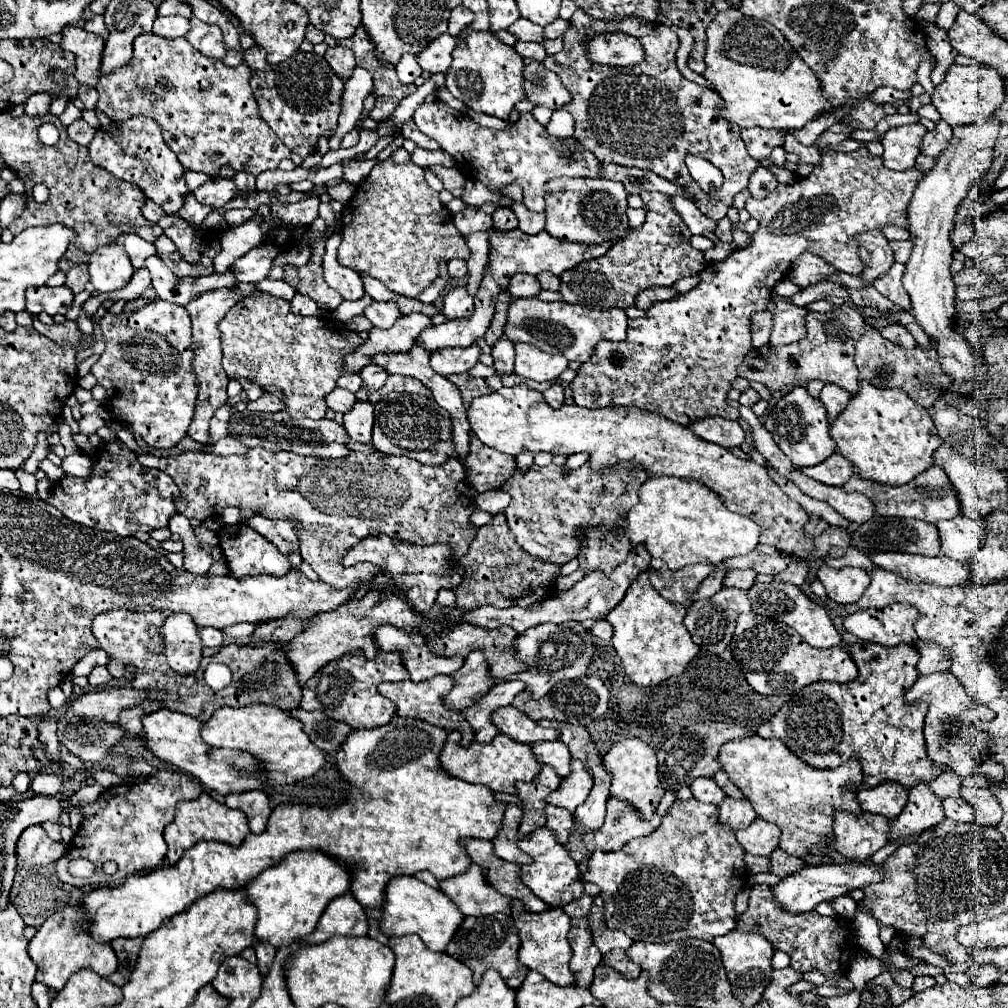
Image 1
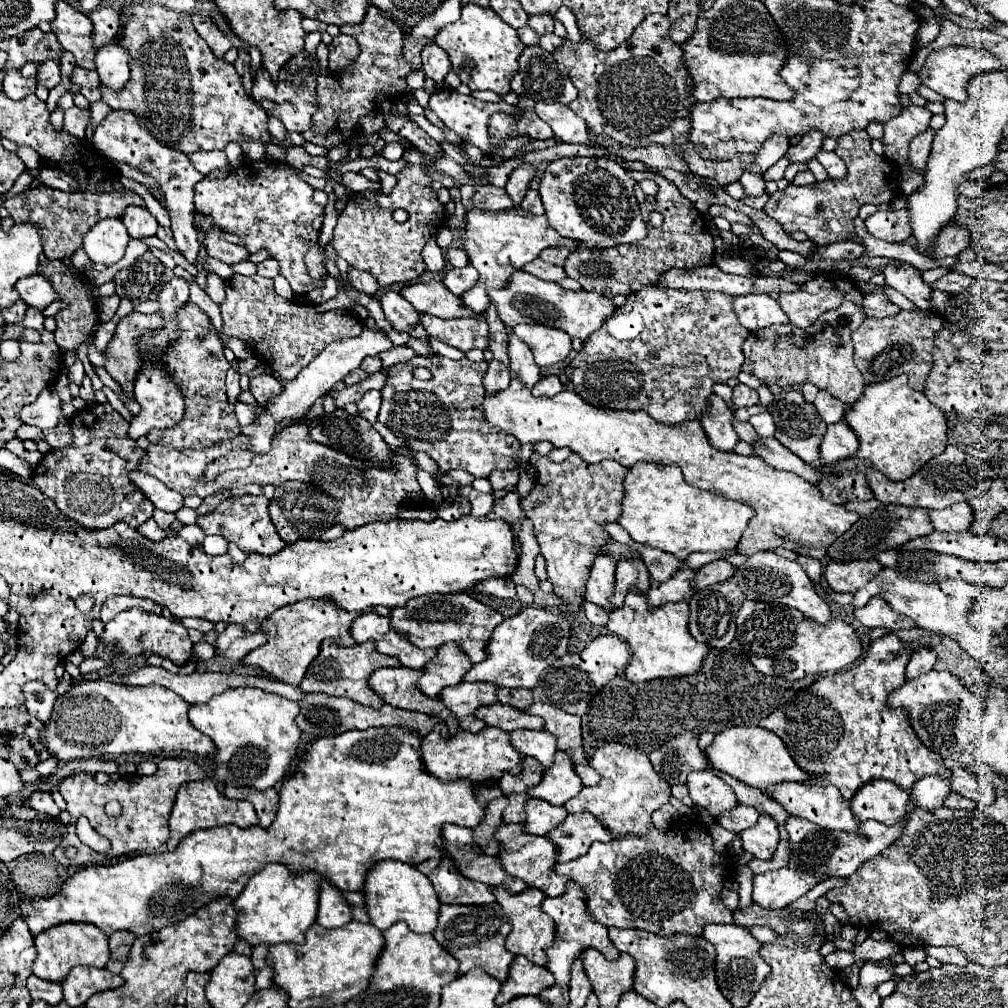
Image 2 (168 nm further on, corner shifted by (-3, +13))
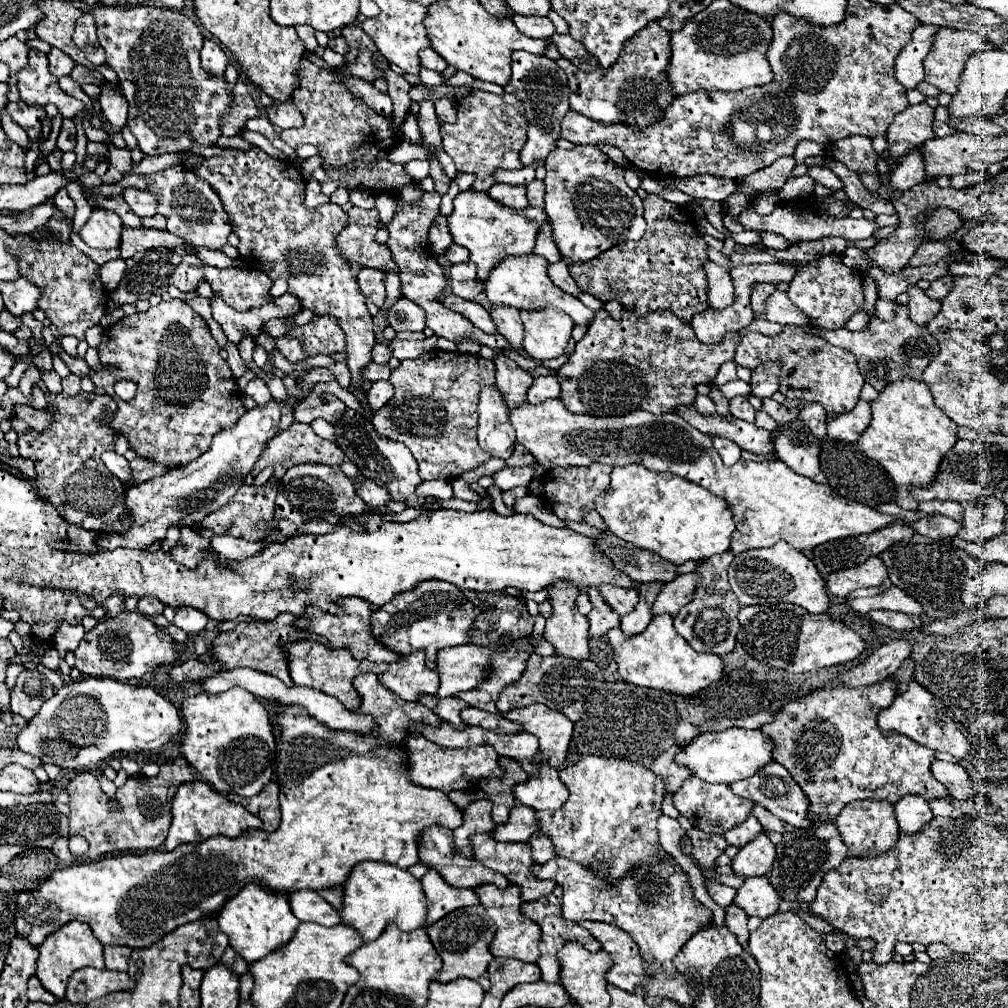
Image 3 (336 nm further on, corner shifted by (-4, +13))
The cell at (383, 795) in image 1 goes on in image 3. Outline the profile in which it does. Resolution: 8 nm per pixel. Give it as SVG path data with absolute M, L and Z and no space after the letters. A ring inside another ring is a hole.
M268 704L274 710L276 722L280 726L280 738L278 738L278 768L276 768L276 778L280 784L280 810L282 810L282 822L280 828L274 832L264 832L264 830L250 830L238 838L224 838L224 836L216 836L210 840L204 840L200 844L182 844L172 852L146 852L146 854L122 854L122 856L108 856L102 858L98 862L86 862L86 864L72 864L68 868L62 868L58 872L52 872L52 876L48 878L48 882L40 884L38 888L34 888L32 892L20 892L16 896L16 932L18 936L24 936L24 940L28 940L34 948L38 948L46 936L50 936L52 932L56 932L60 926L78 920L78 922L86 922L94 936L104 944L104 946L128 946L128 948L148 948L152 946L156 940L160 940L162 936L166 936L168 932L176 930L178 926L186 924L186 922L194 922L200 916L210 916L214 912L218 912L226 900L230 900L232 896L236 896L236 890L240 890L242 886L246 886L246 882L256 882L262 884L264 888L270 888L274 892L284 892L284 894L292 894L296 890L322 890L322 888L332 888L338 884L344 884L350 870L354 868L354 864L364 862L364 860L376 860L376 862L392 862L400 868L410 868L418 862L418 834L432 824L438 826L446 826L450 830L458 828L462 824L462 812L448 800L448 796L442 790L432 790L432 788L422 788L422 786L414 786L410 782L410 774L408 774L408 766L406 766L406 756L402 752L400 746L390 746L386 742L382 742L380 738L374 736L360 736L356 732L340 732L340 730L332 730L332 728L324 728L324 724L320 724L318 720L312 720L312 716L308 716L304 712L304 708L276 708L276 704Z

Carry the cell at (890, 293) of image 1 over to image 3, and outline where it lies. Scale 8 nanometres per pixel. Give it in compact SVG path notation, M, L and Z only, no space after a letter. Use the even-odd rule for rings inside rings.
M912 286L908 290L908 296L910 296L908 308L910 308L912 322L924 326L924 324L928 324L940 312L940 302L938 300L930 300L924 294L924 290L920 290L918 286Z

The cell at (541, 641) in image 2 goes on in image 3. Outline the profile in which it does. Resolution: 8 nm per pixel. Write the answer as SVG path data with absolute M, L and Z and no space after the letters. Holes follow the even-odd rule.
M506 644L496 646L454 646L436 654L436 672L440 676L440 688L434 696L454 696L464 690L476 688L488 674L488 660L494 652L504 650Z

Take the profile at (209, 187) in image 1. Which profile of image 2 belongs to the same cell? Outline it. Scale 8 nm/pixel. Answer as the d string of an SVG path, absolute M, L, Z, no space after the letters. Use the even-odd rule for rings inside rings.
M221 150L193 152L193 154L189 154L189 160L203 174L207 174L211 170L217 170L217 168L225 168L225 154Z

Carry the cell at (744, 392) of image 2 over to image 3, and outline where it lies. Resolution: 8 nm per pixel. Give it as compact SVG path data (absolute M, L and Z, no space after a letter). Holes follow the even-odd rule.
M738 396L738 398L730 400L730 414L736 416L736 418L742 418L746 422L754 422L756 410L750 406L750 402L748 402L746 396Z

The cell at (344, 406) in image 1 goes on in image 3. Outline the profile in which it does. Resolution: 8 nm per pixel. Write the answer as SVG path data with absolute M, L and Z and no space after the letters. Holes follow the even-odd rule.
M370 362L366 368L364 368L364 378L366 380L388 380L390 378L390 366L388 364L376 364L376 362Z

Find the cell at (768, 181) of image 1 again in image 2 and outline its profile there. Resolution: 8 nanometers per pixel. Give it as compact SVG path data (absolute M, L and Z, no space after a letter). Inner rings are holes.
M745 172L741 176L741 184L745 186L747 196L761 196L765 192L765 180L763 174L753 174L753 172Z

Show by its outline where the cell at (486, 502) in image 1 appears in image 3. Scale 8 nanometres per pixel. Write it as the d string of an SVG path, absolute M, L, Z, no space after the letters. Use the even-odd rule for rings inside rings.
M534 464L524 468L502 468L494 474L494 482L500 490L510 490L516 486L528 486L534 478Z

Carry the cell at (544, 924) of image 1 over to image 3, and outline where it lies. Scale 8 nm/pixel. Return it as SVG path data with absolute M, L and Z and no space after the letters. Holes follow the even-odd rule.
M484 884L484 886L478 886L474 892L480 898L480 904L486 908L488 916L496 924L496 936L492 938L490 952L496 958L516 958L522 962L536 962L540 956L540 950L538 950L540 928L520 912L520 904L522 904L520 888L516 888L516 884L508 884L508 888L500 890L494 884Z

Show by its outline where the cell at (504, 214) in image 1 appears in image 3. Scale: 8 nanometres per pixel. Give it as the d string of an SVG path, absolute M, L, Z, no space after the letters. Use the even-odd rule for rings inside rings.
M518 50L512 54L512 76L504 86L504 92L514 94L524 104L524 116L528 120L528 142L520 152L522 164L528 166L538 158L546 158L552 150L556 150L556 142L560 140L560 120L570 110L564 70L560 70L558 64L546 56L534 56L530 52Z

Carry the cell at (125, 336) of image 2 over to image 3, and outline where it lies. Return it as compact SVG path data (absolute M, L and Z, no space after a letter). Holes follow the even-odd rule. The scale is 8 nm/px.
M172 298L168 302L160 302L158 306L150 306L146 312L136 312L132 316L124 316L118 324L104 328L102 342L98 346L100 354L100 370L90 368L90 380L104 394L112 396L118 404L118 410L112 416L104 416L106 424L112 424L112 432L122 434L130 442L130 450L134 450L142 458L150 458L162 466L188 464L198 458L212 442L212 436L240 420L246 408L242 404L242 392L226 364L220 356L220 346L212 338L208 324L202 316L198 316L186 302ZM106 364L118 364L118 370L110 372ZM118 380L132 380L136 384L136 396L128 402L120 400L114 394L114 384Z

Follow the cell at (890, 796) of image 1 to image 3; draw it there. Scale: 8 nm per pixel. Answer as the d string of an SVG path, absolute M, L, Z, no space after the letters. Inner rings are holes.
M858 800L848 804L836 818L836 828L842 840L850 848L852 858L860 856L878 856L888 852L898 840L898 824L894 818L894 806L890 802L872 802L872 800Z

